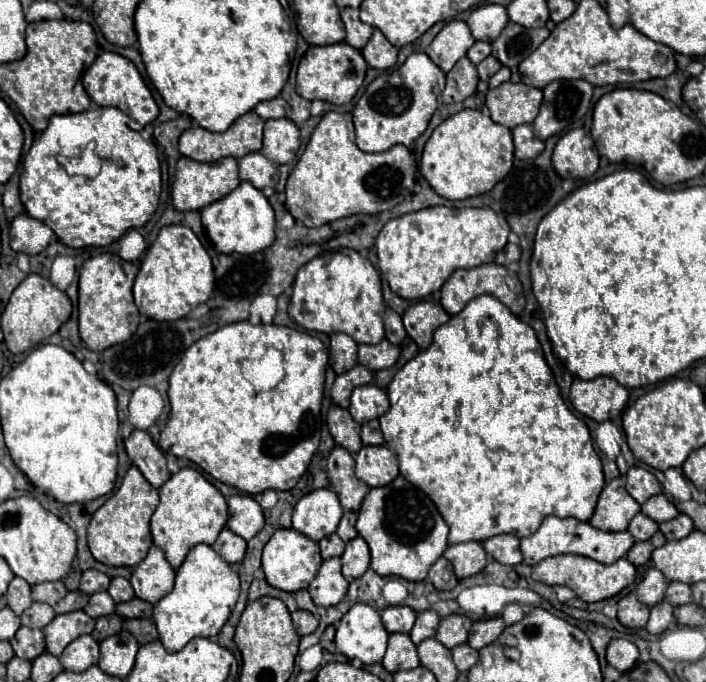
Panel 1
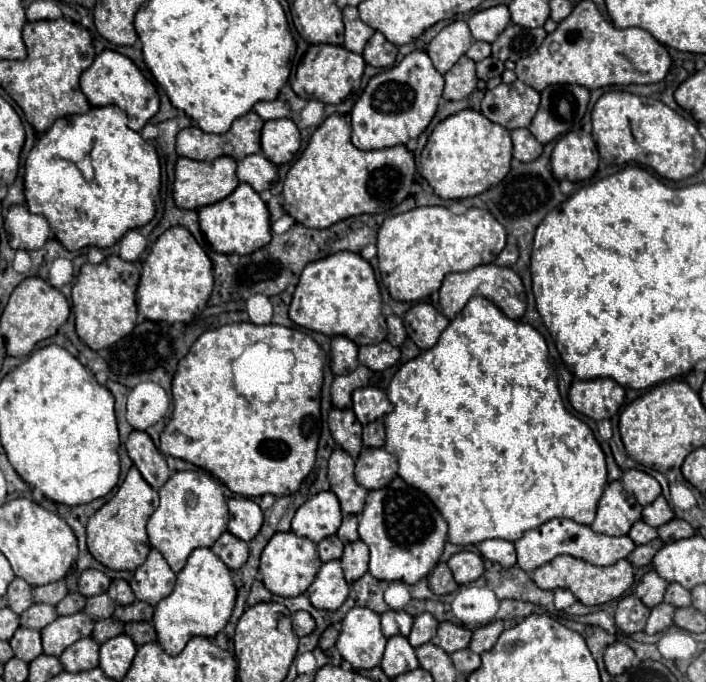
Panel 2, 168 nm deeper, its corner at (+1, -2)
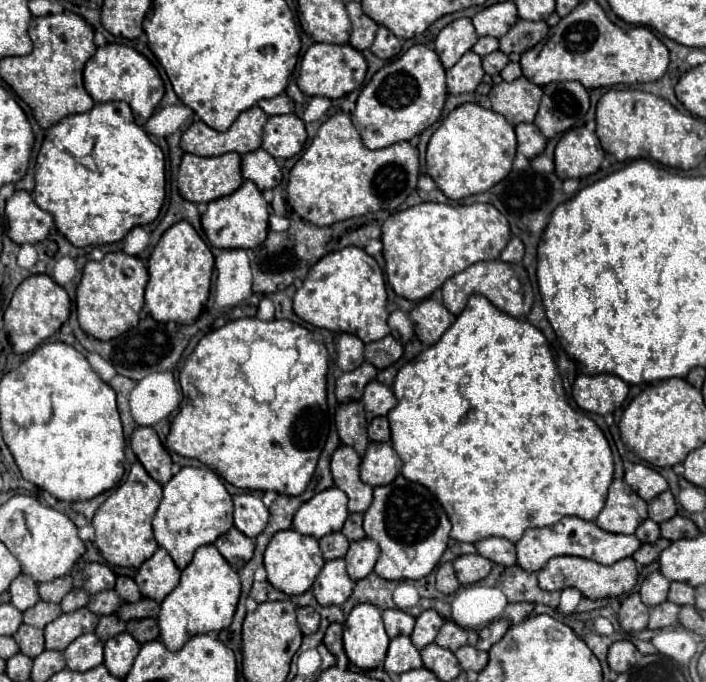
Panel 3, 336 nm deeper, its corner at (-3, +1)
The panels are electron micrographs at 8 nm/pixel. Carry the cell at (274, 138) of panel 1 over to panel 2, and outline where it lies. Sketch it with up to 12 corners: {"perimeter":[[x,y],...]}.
{"perimeter":[[291,119],[265,121],[263,155],[275,165],[293,161],[301,147]]}

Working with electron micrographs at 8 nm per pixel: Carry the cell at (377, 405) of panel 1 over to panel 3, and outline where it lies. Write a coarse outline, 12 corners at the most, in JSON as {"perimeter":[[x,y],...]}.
{"perimeter":[[377,380],[365,386],[361,402],[367,420],[397,406],[393,390]]}

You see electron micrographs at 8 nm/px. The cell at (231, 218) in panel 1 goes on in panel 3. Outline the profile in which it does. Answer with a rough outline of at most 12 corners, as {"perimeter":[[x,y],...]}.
{"perimeter":[[245,180],[207,204],[203,232],[215,248],[255,248],[269,204]]}

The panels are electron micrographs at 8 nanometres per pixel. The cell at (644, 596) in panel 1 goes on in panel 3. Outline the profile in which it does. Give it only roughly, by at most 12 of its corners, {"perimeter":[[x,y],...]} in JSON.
{"perimeter":[[653,572],[641,584],[645,606],[667,600],[669,580]]}

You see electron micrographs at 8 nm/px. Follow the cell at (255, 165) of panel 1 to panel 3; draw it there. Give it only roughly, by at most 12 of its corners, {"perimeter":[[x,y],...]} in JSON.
{"perimeter":[[257,148],[243,156],[243,178],[259,190],[281,182],[275,158]]}

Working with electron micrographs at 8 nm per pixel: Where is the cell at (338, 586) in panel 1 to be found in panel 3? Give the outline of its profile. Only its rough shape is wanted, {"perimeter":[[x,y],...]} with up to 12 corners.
{"perimeter":[[325,562],[313,594],[321,606],[343,604],[353,592],[345,562]]}

